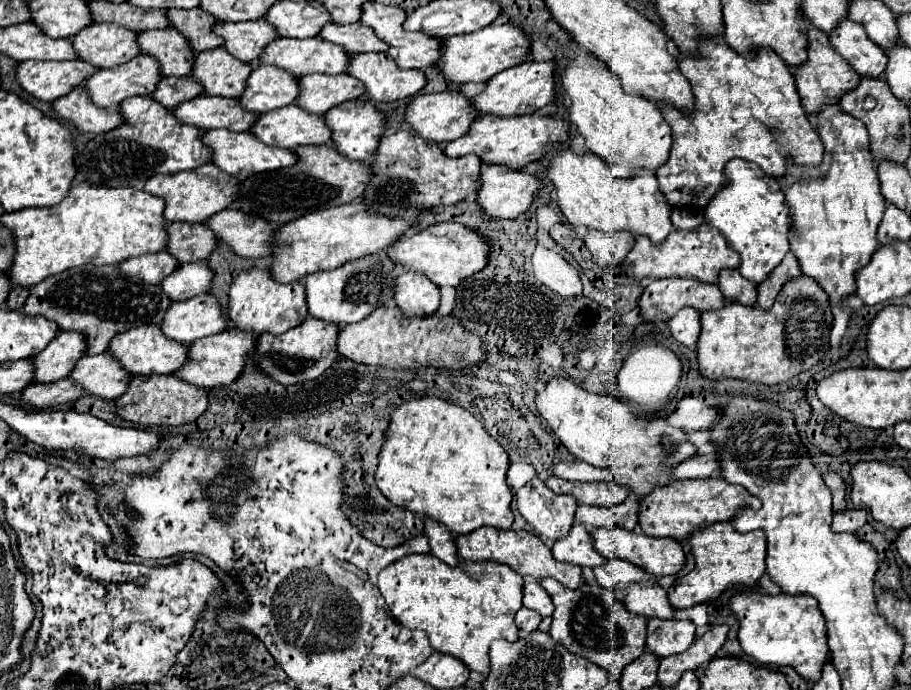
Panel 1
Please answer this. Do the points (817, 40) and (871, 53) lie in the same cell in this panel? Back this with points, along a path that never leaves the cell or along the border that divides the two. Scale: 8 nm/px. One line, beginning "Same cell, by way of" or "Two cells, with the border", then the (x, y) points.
Two cells, with the border (829, 34), (831, 48), (836, 53), (839, 53), (839, 56), (844, 57), (850, 64), (850, 67), (861, 76)

